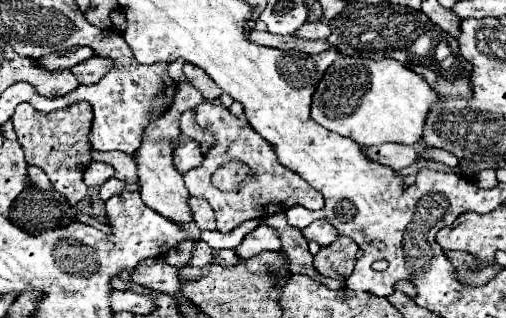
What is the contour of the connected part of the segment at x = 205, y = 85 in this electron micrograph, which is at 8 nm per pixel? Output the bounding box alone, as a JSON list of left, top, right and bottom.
[183,62,223,100]

